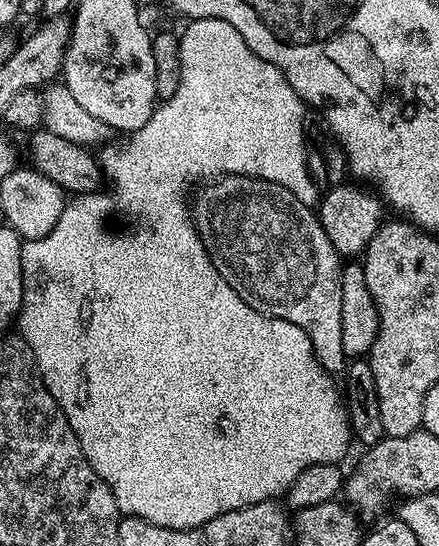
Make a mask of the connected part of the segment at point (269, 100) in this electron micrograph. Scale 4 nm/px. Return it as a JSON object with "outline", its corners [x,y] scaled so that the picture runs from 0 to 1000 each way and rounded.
{"outline":[[[451,33],[426,42],[419,62],[408,64],[410,73],[410,152],[396,168],[396,176],[387,176],[358,192],[346,203],[342,220],[333,220],[333,227],[323,227],[323,234],[298,240],[289,247],[292,260],[273,260],[267,267],[246,264],[226,277],[223,295],[239,328],[257,326],[255,342],[246,350],[214,355],[175,355],[148,375],[141,396],[132,396],[132,410],[112,429],[93,436],[62,438],[46,452],[46,474],[50,476],[50,498],[55,500],[55,557],[52,573],[73,575],[73,612],[68,610],[68,625],[73,643],[82,654],[82,665],[91,676],[91,685],[100,692],[105,711],[123,725],[123,733],[132,733],[132,740],[141,747],[141,755],[150,762],[150,769],[159,769],[159,784],[169,784],[169,799],[178,799],[178,813],[187,813],[187,828],[196,835],[196,842],[205,850],[205,857],[214,857],[214,864],[223,864],[223,872],[251,894],[251,901],[260,908],[260,916],[273,927],[276,943],[298,945],[303,949],[321,949],[342,960],[360,960],[376,963],[390,971],[431,971],[444,963],[469,960],[478,952],[487,952],[487,945],[497,945],[506,938],[533,938],[533,930],[560,930],[569,923],[588,923],[590,919],[608,919],[629,916],[654,899],[661,886],[670,886],[672,875],[681,866],[708,852],[752,852],[772,848],[774,837],[793,824],[793,815],[804,815],[802,782],[793,777],[793,756],[786,738],[779,734],[777,716],[761,701],[759,687],[733,674],[733,667],[720,658],[720,645],[706,630],[706,615],[697,615],[697,608],[688,608],[688,601],[679,601],[679,593],[661,593],[651,586],[633,586],[617,582],[604,575],[592,575],[579,564],[569,564],[569,557],[560,557],[551,549],[551,542],[542,542],[542,535],[533,535],[533,527],[524,527],[524,520],[515,520],[515,513],[506,513],[501,500],[487,491],[487,484],[478,476],[478,469],[469,462],[469,454],[460,447],[456,429],[446,421],[446,408],[437,405],[437,386],[433,383],[433,363],[428,355],[428,339],[446,333],[453,326],[462,330],[492,330],[503,322],[554,322],[558,326],[604,326],[608,333],[631,333],[633,339],[651,342],[658,352],[679,366],[704,374],[718,372],[724,363],[724,344],[711,333],[711,324],[702,321],[697,308],[697,286],[692,284],[692,244],[688,242],[688,220],[697,207],[692,185],[670,168],[670,161],[651,147],[636,125],[624,117],[615,117],[606,110],[597,110],[583,101],[560,81],[560,73],[551,73],[551,66],[542,66],[542,59],[524,44],[515,44],[515,37],[497,37],[494,33]]]}

